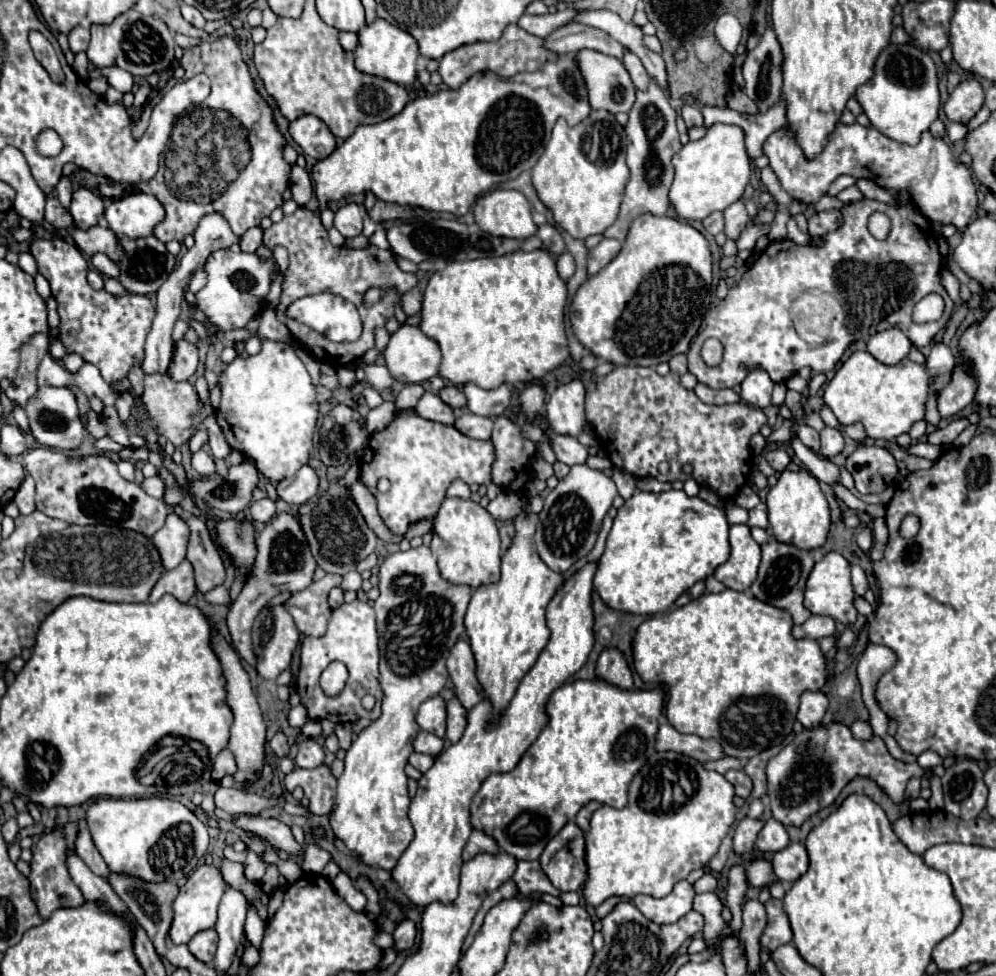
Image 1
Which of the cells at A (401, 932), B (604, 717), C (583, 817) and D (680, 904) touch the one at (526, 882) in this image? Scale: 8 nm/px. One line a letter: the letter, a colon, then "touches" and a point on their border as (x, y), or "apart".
A: apart
B: touches (527, 860)
C: apart
D: apart

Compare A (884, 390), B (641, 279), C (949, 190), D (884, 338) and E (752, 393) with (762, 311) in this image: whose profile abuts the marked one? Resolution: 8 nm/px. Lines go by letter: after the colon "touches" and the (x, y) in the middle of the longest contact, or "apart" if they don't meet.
A: touches (841, 361)
B: touches (700, 328)
C: touches (914, 202)
D: touches (893, 327)
E: touches (760, 369)

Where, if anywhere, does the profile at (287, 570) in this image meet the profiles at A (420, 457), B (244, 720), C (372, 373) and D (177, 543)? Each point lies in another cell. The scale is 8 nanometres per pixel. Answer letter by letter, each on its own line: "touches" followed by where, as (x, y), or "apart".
A: apart
B: touches (236, 652)
C: apart
D: apart

